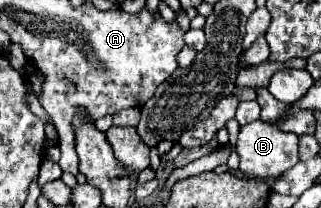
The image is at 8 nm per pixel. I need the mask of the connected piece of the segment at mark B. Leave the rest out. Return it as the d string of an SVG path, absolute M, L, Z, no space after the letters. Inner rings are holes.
M256 120L256 122L242 126L234 148L240 158L238 170L248 178L260 178L260 180L278 178L282 172L286 172L288 168L292 168L298 162L298 136L286 134L280 128L266 124L262 120Z

